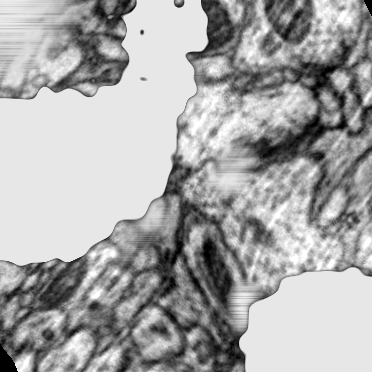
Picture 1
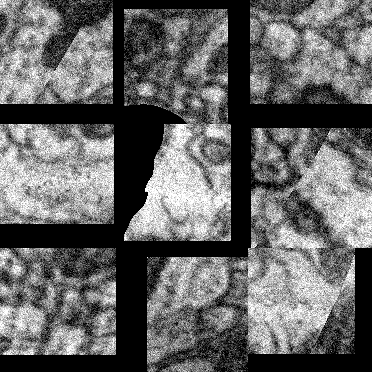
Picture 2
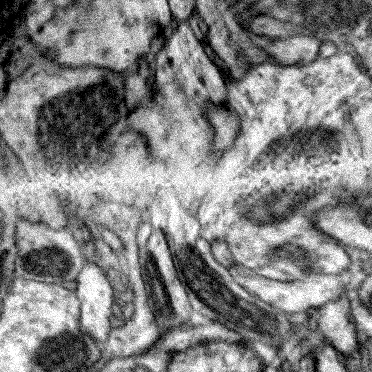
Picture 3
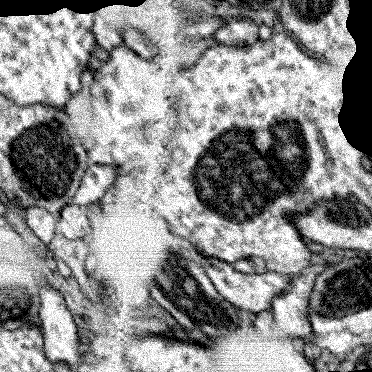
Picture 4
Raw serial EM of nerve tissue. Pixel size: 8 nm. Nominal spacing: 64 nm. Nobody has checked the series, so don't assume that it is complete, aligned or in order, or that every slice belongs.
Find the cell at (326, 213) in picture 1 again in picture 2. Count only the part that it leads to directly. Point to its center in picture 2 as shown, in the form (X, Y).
(221, 317)

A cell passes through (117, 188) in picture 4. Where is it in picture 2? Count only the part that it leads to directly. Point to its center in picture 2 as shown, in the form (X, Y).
(268, 162)

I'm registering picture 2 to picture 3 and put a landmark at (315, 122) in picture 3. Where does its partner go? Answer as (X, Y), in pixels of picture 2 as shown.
(103, 18)

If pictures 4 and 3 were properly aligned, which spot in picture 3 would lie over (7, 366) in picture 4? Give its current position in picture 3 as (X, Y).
(38, 308)

